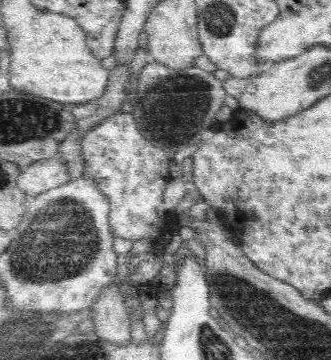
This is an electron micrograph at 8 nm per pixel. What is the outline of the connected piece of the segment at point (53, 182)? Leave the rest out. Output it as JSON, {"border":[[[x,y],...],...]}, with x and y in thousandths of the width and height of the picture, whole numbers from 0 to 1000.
{"border":[[[175,428],[151,444],[97,450],[97,461],[66,469],[51,494],[51,514],[82,542],[109,544],[190,514],[208,497],[202,453]]]}

